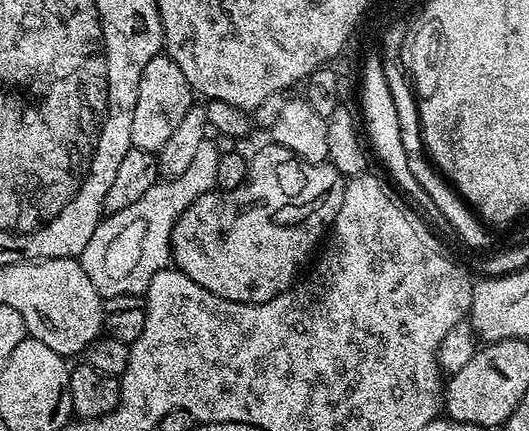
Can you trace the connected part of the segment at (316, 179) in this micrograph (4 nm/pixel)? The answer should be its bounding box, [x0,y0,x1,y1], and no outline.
[171,144,346,304]

